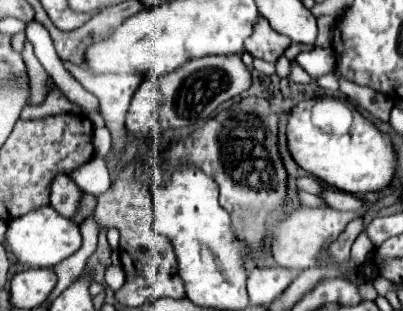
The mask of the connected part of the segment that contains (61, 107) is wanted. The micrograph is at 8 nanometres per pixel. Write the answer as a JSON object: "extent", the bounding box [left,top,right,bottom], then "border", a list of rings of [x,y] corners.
{"extent":[21,90,80,120],"border":[[[52,90],[42,104],[28,105],[21,113],[21,118],[28,120],[28,118],[44,118],[44,116],[52,116],[52,114],[62,114],[62,112],[80,112],[78,106],[74,106],[72,102],[68,102],[58,90]]]}

